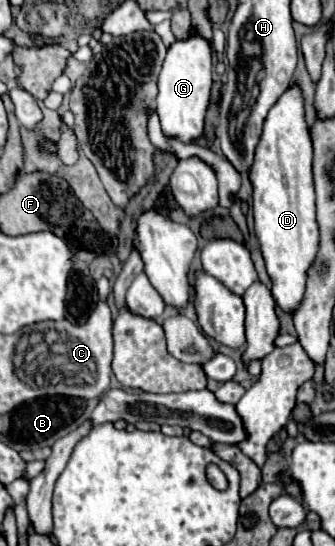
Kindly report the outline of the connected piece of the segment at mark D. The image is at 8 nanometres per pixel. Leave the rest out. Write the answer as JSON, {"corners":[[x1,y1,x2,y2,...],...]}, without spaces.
{"corners":[[289,87,269,111,255,163,249,173,253,183,253,231,271,279,271,295,277,309,293,315,305,295,309,269,319,253,319,225,315,219,313,189,313,147,303,113,303,97,297,87]]}

